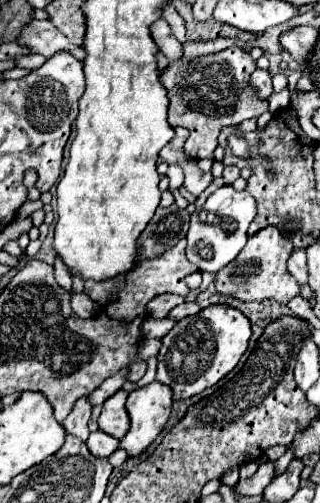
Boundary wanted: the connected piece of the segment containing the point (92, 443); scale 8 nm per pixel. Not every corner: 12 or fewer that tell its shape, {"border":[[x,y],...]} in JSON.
{"border":[[103,431],[87,439],[95,457],[109,457],[119,447],[119,439]]}

